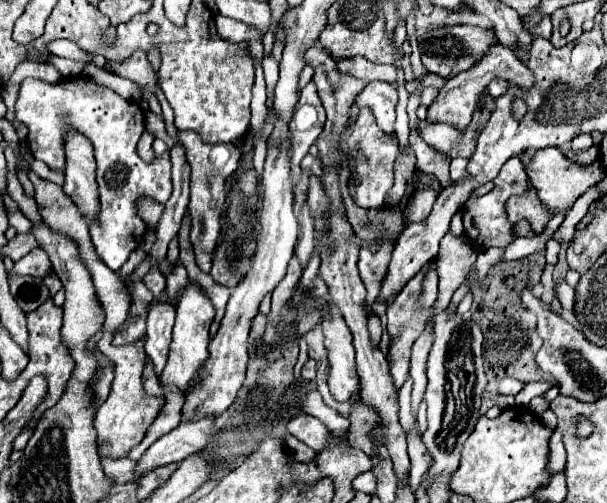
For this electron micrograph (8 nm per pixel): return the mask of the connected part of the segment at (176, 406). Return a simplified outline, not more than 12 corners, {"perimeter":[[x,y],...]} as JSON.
{"perimeter":[[176,386],[161,388],[166,398],[160,415],[141,444],[129,452],[139,460],[156,440],[181,423],[185,401]]}

